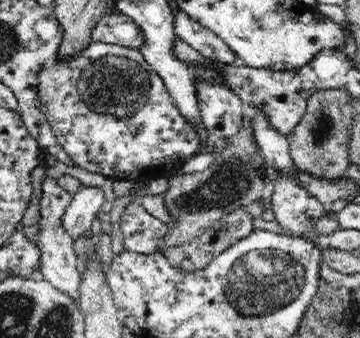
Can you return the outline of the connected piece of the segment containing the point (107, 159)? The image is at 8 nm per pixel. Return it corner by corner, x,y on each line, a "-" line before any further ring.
92,42
82,51
76,54
58,55
52,58
50,62
45,63
40,70
37,71
36,96
34,96
33,104
40,114
44,115
45,122
52,132
53,138
56,140
61,150
70,155
76,165
88,170
88,172
102,173
110,179
117,180
147,180
149,178
158,178
160,176
170,175
175,169
181,169
184,161
190,160
196,154
196,150
201,145
199,124
195,118
190,115
183,114
176,106
172,95
164,83
164,80
154,71
154,68
148,64
147,59
138,50
130,50
118,45
108,45
102,42

